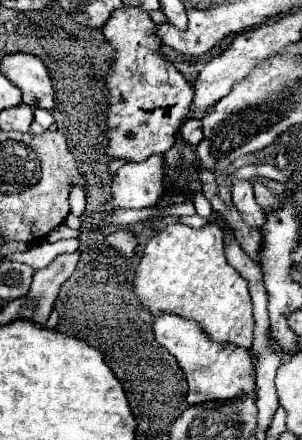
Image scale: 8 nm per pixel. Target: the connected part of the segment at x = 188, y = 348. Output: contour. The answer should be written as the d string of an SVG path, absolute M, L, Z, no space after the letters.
M164 312L162 316L154 318L154 336L156 340L180 362L180 368L188 380L188 404L202 404L202 402L228 402L232 398L242 398L248 394L256 398L256 374L254 374L254 360L246 348L234 344L216 344L210 340L196 322L174 316Z

